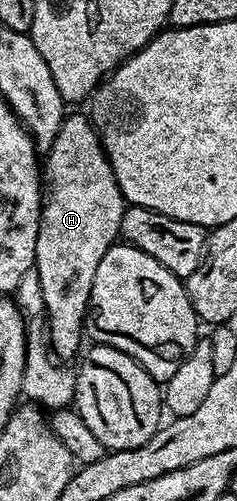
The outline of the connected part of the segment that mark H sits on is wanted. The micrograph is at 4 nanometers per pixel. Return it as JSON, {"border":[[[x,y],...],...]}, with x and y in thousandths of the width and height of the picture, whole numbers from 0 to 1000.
{"border":[[[278,228],[232,281],[181,309],[173,439],[148,481],[148,535],[181,585],[198,685],[245,719],[287,721],[346,699],[359,621],[376,615],[401,537],[418,537],[435,505],[498,483],[532,411],[388,236],[371,228]]]}

